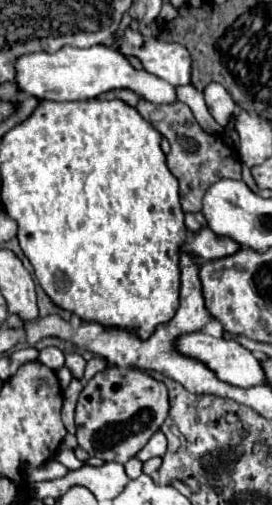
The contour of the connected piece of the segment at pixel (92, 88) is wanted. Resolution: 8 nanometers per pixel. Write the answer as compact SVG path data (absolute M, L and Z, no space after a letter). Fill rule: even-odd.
M94 45L86 49L78 47L62 47L56 53L30 53L16 59L16 89L26 95L32 95L36 99L48 99L48 101L76 101L76 99L94 99L100 93L106 93L110 89L132 89L140 97L152 101L152 103L172 103L176 101L174 87L156 75L150 75L148 71L140 69L136 71L124 55L118 51L112 51L104 45Z

